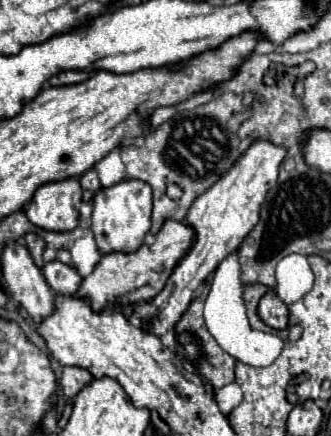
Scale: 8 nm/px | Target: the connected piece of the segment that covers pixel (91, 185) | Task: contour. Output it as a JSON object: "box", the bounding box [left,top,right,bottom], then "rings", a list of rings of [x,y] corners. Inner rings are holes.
{"box":[79,168,101,202],"rings":[[[93,168],[93,170],[85,172],[85,174],[79,178],[79,182],[81,182],[81,186],[83,186],[83,202],[91,202],[93,194],[101,188],[101,186],[99,186],[99,180],[97,180],[97,170]]]}

